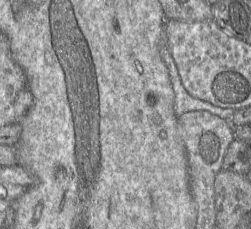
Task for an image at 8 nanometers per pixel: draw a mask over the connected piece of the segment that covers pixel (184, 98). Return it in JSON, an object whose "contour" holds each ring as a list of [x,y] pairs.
{"contour":[[[165,24],[163,29],[163,42],[160,47],[160,54],[169,71],[171,85],[175,94],[174,108],[175,113],[178,117],[189,111],[203,110],[226,121],[231,120],[234,115],[235,109],[214,106],[207,101],[191,96],[184,88],[176,63],[165,41]]]}

